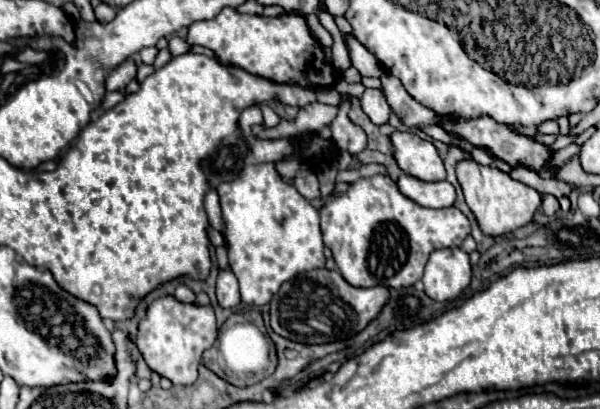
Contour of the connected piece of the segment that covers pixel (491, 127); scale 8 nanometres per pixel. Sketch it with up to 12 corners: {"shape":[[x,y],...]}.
{"shape":[[446,116],[446,132],[510,164],[540,172],[546,146],[488,116]]}

